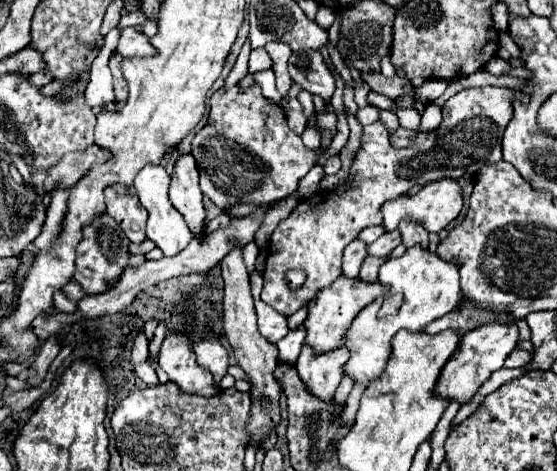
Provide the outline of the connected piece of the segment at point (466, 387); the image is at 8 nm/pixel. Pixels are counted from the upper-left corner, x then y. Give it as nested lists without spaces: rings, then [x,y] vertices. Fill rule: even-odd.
[[[486,324],[472,332],[466,332],[458,344],[458,350],[450,358],[450,362],[444,366],[440,380],[434,388],[434,394],[440,398],[446,398],[450,402],[458,402],[460,406],[468,404],[472,396],[478,392],[478,388],[490,378],[492,372],[500,370],[504,366],[504,360],[518,344],[518,328],[516,326],[502,326],[502,324]]]

